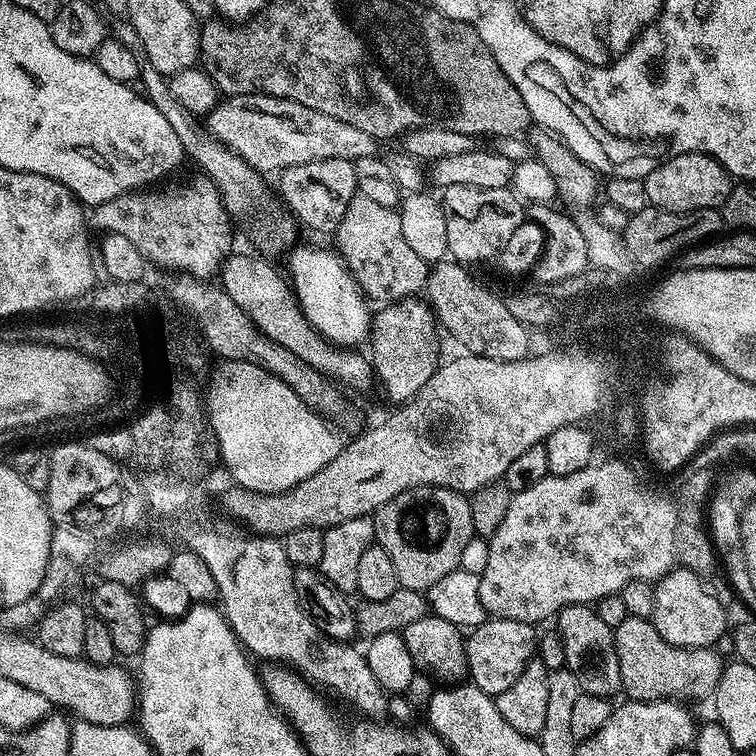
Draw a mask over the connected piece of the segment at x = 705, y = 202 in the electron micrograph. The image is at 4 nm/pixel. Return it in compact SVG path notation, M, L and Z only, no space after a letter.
M676 152L661 159L659 163L657 168L650 169L642 176L646 198L651 207L661 208L667 212L693 212L707 208L720 210L723 209L726 198L730 198L734 187L733 177L728 175L728 171L713 156L707 156L704 152Z

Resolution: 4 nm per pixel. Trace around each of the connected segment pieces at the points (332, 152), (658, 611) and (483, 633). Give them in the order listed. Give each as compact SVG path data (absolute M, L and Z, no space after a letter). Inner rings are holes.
M262 93L221 99L207 113L206 120L207 135L238 154L260 174L276 174L290 166L302 166L330 158L355 162L362 158L380 156L382 152L381 141L356 126L322 114L319 110L312 110L309 106L299 105L298 102L264 96Z
M687 566L673 568L663 580L655 585L654 614L651 622L658 630L658 634L666 638L666 642L683 648L712 648L715 640L723 634L724 626L726 627L724 607L719 604L715 592Z
M499 618L485 619L479 628L471 629L467 633L464 646L471 683L493 698L502 694L502 690L510 690L510 686L514 686L514 682L537 651L538 632L536 631L533 625L526 622Z

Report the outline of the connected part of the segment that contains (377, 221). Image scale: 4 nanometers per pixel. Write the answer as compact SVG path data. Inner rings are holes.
M357 194L350 202L342 222L336 227L334 239L339 255L351 269L352 276L359 282L360 289L364 291L369 301L401 302L415 297L417 295L415 292L420 294L425 291L430 271L429 261L418 258L417 252L410 250L410 245L406 242L406 234L402 234L402 218L396 208L381 206L379 202Z

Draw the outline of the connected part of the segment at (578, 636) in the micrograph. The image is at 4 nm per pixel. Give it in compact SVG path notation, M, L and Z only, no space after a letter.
M587 604L566 605L565 608L560 609L558 615L555 617L554 623L556 623L556 627L554 627L555 631L558 633L561 644L568 654L584 652L580 656L580 669L575 669L574 672L579 691L589 696L615 697L615 692L619 693L621 691L622 670L618 670L616 637L613 628L606 626L606 622L602 622L602 618L598 618L595 607Z

